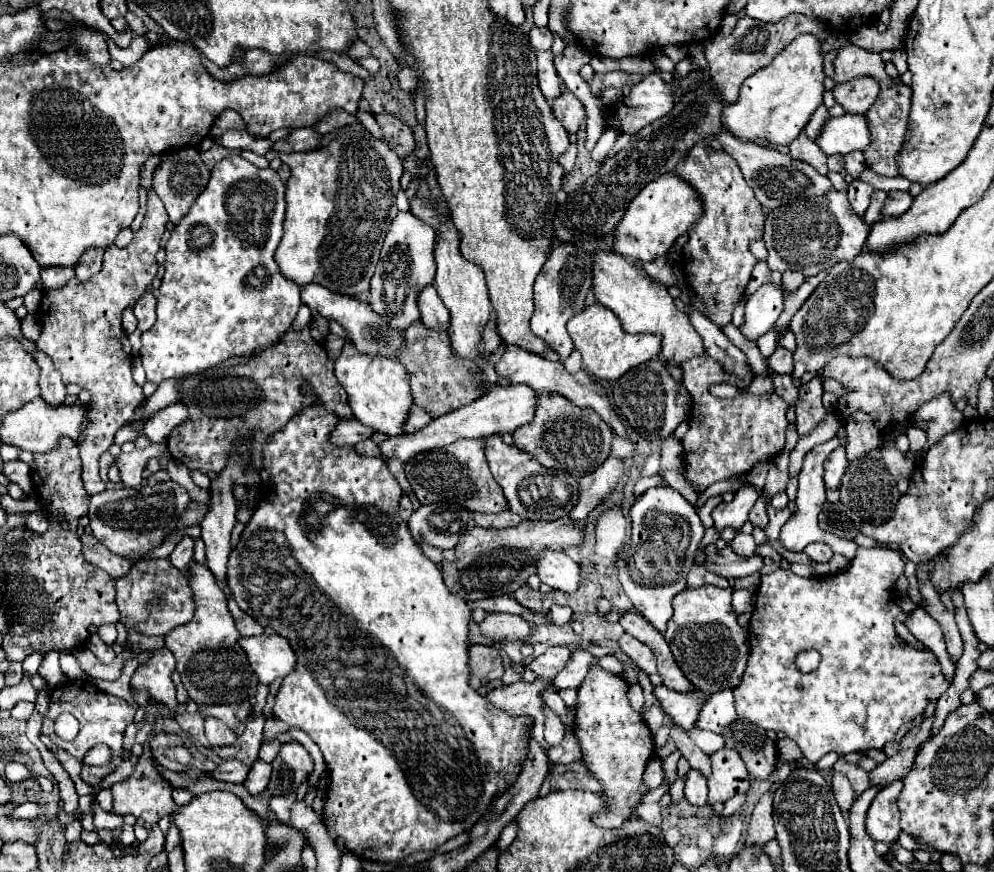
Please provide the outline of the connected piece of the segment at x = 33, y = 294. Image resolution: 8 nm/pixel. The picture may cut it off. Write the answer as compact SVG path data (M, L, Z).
M33 289L23 297L23 304L27 308L29 313L34 313L39 309L39 304L41 304L41 296L42 293L40 290Z

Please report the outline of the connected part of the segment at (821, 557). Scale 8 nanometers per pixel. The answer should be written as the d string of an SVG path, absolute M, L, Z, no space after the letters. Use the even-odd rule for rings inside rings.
M815 542L807 545L805 552L815 560L815 562L829 562L833 556L833 550L827 544Z

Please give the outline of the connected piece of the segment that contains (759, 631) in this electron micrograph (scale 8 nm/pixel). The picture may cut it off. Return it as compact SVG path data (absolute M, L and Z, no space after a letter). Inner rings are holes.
M857 548L857 554L853 558L853 562L849 564L847 570L833 574L833 576L815 576L815 578L801 578L797 574L793 574L791 570L775 570L771 574L765 574L761 578L761 586L757 590L755 596L755 610L749 622L749 644L751 644L751 652L749 652L749 662L747 662L747 670L745 676L741 680L741 684L733 690L735 694L735 708L737 708L737 716L741 720L747 720L751 724L757 724L765 730L775 730L775 732L783 732L785 736L789 736L791 740L797 742L797 746L801 748L803 756L811 762L817 764L827 752L837 752L839 756L845 756L849 752L857 752L857 750L867 750L867 748L877 748L881 750L885 746L885 742L897 738L897 732L903 724L915 720L917 716L923 714L923 710L927 708L927 704L935 698L939 698L947 688L949 682L945 680L945 676L941 674L941 666L935 658L935 654L931 650L915 650L909 644L905 644L897 634L895 634L895 620L905 622L907 614L901 612L901 608L895 602L895 594L893 594L893 586L895 580L903 574L905 562L901 558L899 552L891 550L891 548ZM805 648L815 648L821 654L821 664L815 672L809 674L801 674L801 670L795 666L795 656L799 652L803 652Z

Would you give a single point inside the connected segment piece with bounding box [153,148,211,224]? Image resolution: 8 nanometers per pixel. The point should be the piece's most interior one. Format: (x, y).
(178, 182)

